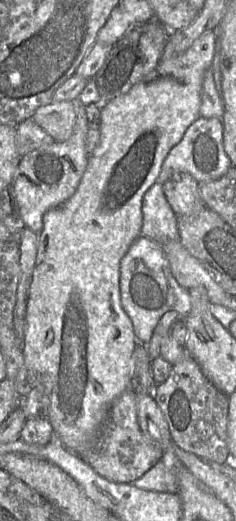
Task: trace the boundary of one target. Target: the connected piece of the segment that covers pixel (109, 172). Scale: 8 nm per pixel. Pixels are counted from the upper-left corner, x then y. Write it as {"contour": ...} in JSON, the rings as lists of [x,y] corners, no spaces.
{"contour":[[[216,30],[207,31],[181,55],[166,60],[160,59],[155,69],[143,81],[134,85],[127,93],[106,104],[101,104],[100,141],[98,146],[89,154],[87,167],[77,190],[66,202],[48,210],[43,215],[43,229],[38,234],[37,257],[29,289],[23,354],[29,388],[38,389],[48,401],[48,419],[53,428],[54,437],[66,449],[80,456],[86,455],[95,446],[99,431],[113,402],[128,388],[131,388],[133,353],[137,344],[132,321],[121,304],[120,264],[133,242],[142,235],[142,201],[145,193],[153,184],[158,182],[162,165],[171,149],[181,141],[188,127],[200,116],[202,83],[205,72],[212,65],[216,50],[216,34]]]}

